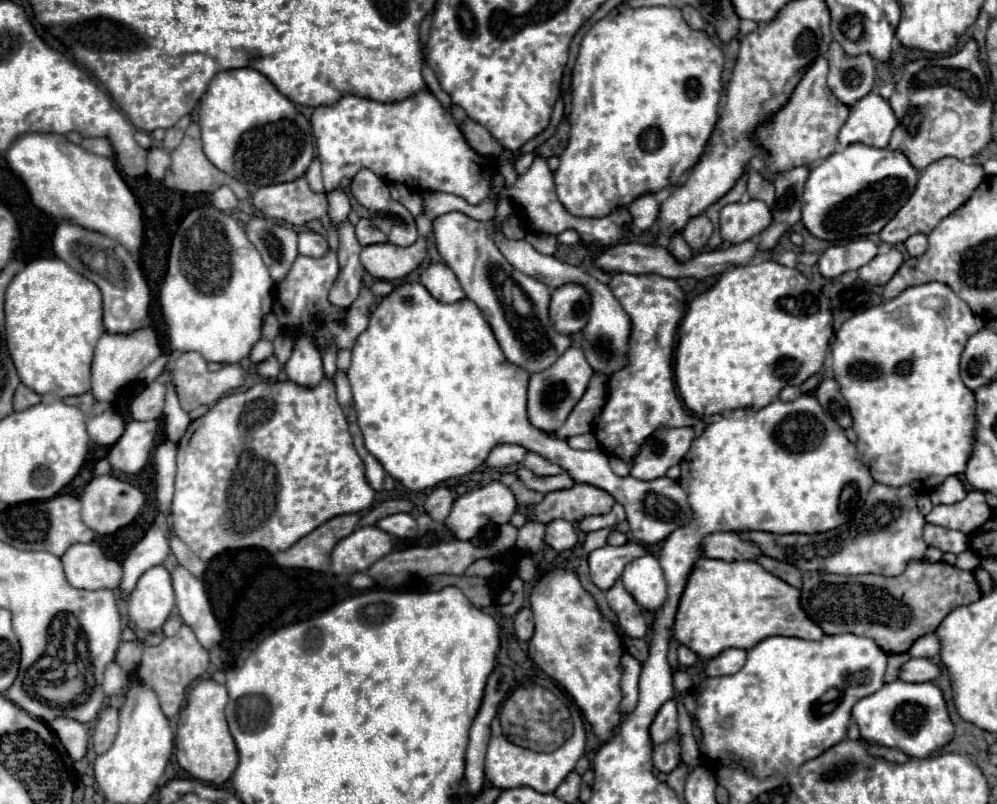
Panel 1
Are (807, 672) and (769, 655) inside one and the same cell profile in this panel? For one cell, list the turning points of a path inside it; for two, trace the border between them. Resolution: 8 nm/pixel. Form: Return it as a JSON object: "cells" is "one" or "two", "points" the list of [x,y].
{"cells":"one","points":[[790,661]]}

